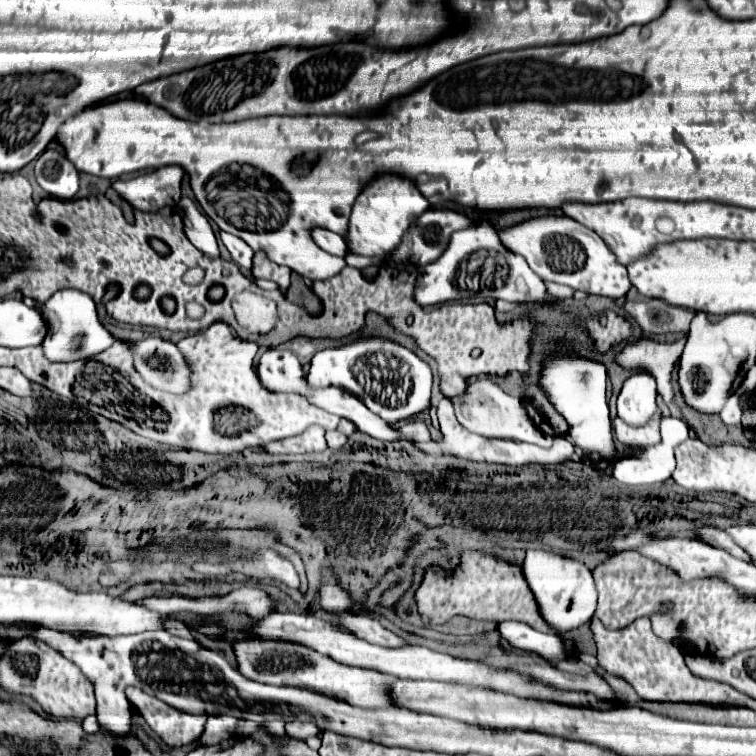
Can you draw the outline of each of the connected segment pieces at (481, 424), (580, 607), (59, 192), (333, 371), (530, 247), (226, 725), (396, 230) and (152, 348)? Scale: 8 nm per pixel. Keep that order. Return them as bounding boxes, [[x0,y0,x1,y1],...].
[[449,378,553,448],[523,548,597,632],[35,150,79,200],[307,336,433,424],[499,216,631,300],[199,716,239,746],[345,176,429,256],[129,338,187,394]]

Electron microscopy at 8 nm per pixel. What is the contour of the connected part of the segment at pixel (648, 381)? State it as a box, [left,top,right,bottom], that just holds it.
[617,372,657,426]

